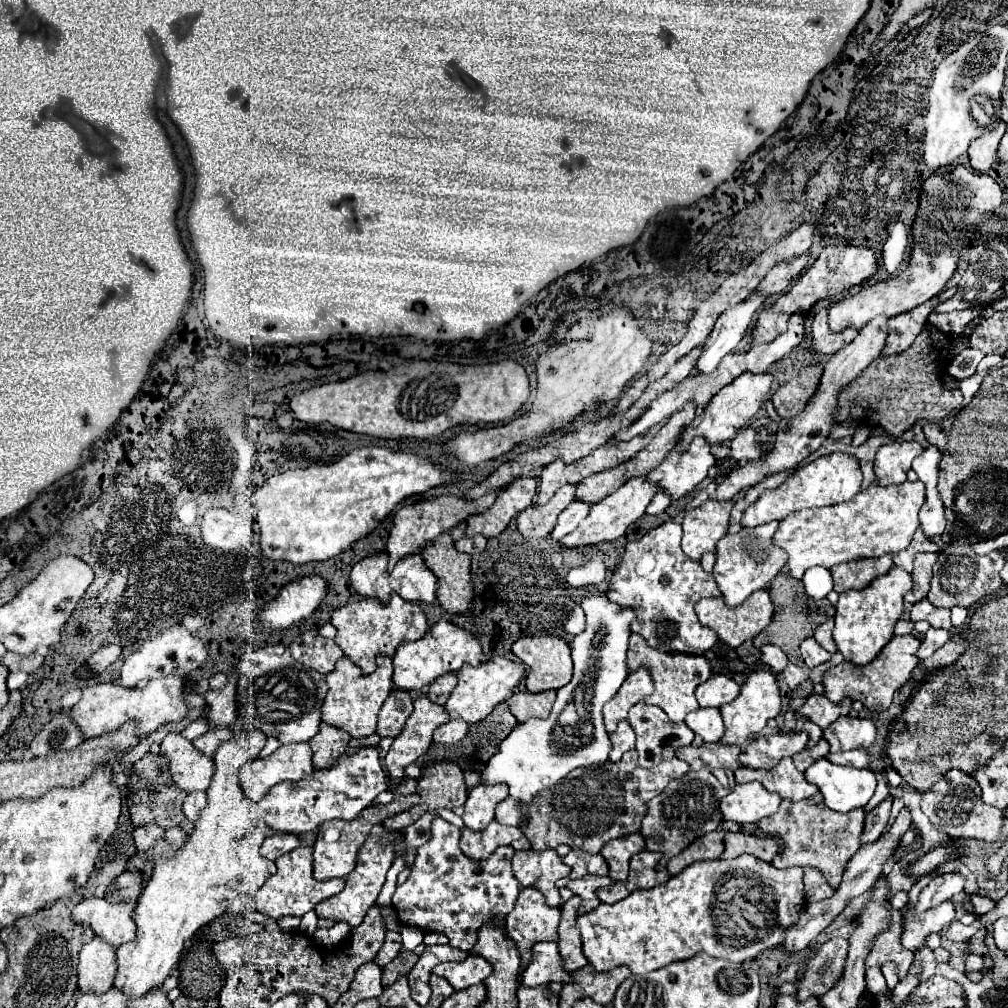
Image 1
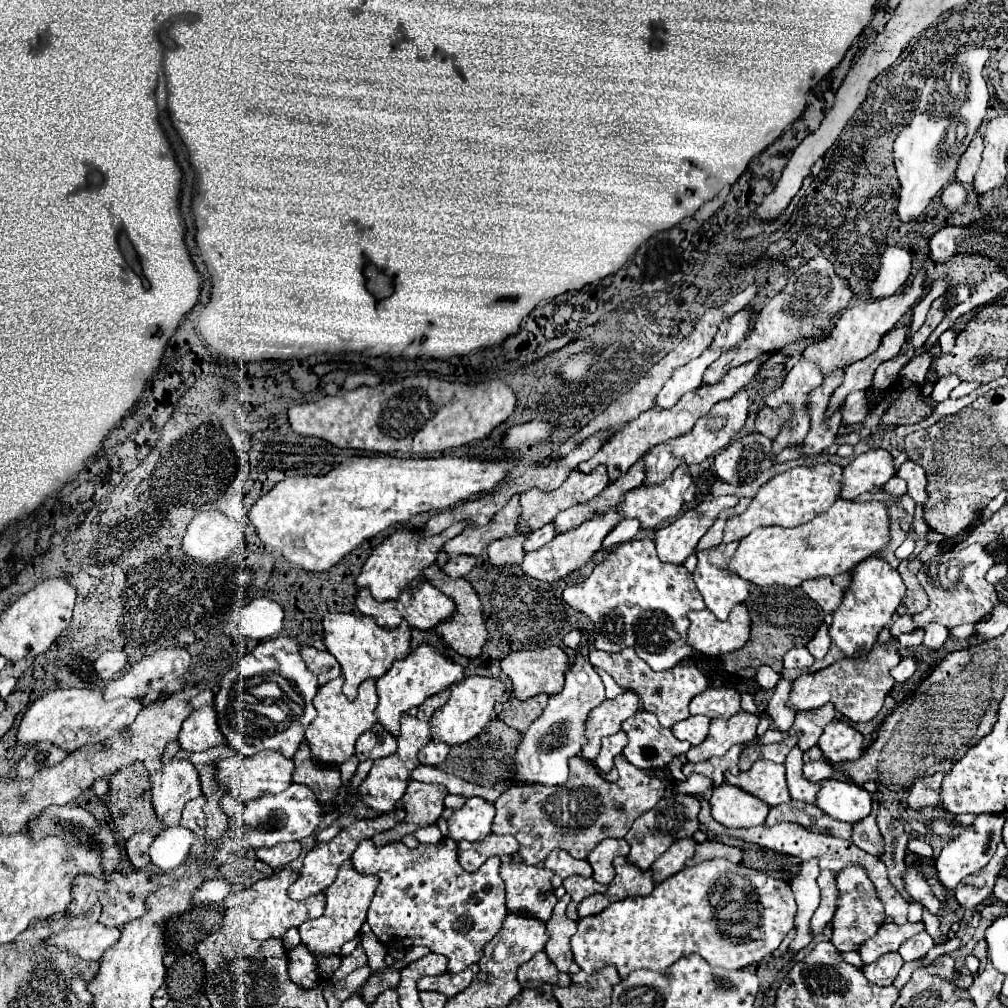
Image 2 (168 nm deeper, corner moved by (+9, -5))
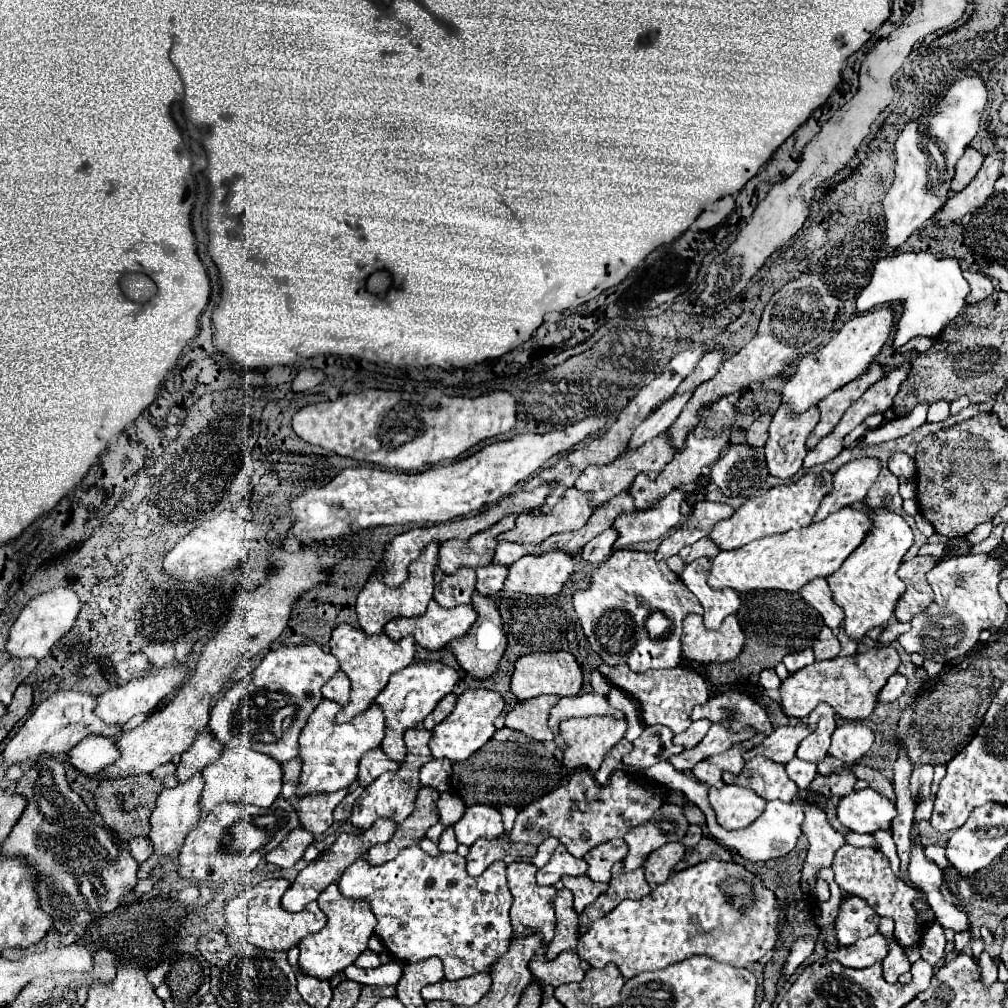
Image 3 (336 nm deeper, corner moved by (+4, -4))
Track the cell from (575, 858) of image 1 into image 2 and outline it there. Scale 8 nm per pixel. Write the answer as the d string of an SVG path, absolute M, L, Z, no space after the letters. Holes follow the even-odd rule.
M554 850L548 854L548 858L544 860L544 868L550 868L554 872L552 884L554 888L558 888L562 884L564 878L568 878L570 874L578 874L578 876L592 876L592 868L586 860L574 860L570 854L566 854L564 850Z

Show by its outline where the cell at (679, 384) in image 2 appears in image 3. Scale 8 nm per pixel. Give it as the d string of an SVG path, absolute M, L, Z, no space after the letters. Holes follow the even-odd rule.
M693 389L685 391L685 393L677 393L671 399L667 399L659 409L655 409L631 435L629 441L629 449L635 449L639 445L643 445L645 441L661 435L663 431L669 429L669 425L679 417L681 409L685 407L685 403L689 401L689 397L693 395Z

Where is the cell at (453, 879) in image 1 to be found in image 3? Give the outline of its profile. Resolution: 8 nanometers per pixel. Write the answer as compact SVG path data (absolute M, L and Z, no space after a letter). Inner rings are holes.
M413 845L383 865L369 865L365 857L357 859L339 879L339 889L345 897L361 897L371 903L377 917L375 933L395 959L417 963L429 957L439 957L443 961L445 979L449 981L489 971L491 963L507 951L513 937L509 919L511 893L505 879L505 861L495 861L481 877L471 877L465 871L465 857L457 853L441 853L433 857L419 845Z

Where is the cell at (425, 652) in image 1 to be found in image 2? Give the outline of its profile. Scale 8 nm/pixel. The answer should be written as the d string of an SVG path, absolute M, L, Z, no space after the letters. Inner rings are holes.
M422 644L412 654L408 654L404 660L394 662L392 668L382 678L376 680L376 690L378 690L378 698L380 698L378 708L376 708L378 724L382 724L394 738L398 738L400 736L400 720L398 718L404 712L424 704L426 698L430 698L442 690L448 690L452 684L460 682L462 678L464 678L464 668L460 664L454 664L446 656L434 652L432 646Z

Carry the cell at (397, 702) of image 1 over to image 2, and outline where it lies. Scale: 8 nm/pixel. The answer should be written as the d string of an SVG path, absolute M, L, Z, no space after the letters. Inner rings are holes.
M374 724L372 730L364 732L356 742L356 756L360 760L378 760L394 754L398 748L394 736L386 732L380 724Z

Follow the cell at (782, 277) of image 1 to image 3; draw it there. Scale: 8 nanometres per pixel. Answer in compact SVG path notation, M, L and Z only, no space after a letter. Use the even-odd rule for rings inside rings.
M717 349L717 351L711 351L709 355L705 355L705 357L697 363L697 367L695 367L695 371L689 375L689 379L679 385L677 393L679 393L679 391L685 391L685 389L691 389L693 385L699 385L699 383L711 379L711 375L715 375L715 371L719 371L719 365L723 363L723 359L725 359L725 349Z

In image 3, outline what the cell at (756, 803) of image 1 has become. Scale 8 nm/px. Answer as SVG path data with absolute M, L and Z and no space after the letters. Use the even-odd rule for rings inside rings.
M723 785L721 789L709 787L709 803L721 827L743 829L763 813L767 801L759 799L759 795L755 795L751 789L739 785Z

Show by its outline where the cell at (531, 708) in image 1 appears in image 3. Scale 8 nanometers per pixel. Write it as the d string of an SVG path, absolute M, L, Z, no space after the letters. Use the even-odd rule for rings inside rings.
M539 695L529 701L517 703L507 715L505 715L505 725L525 733L531 739L537 741L553 741L553 733L547 727L549 711L551 707L559 701L557 695Z

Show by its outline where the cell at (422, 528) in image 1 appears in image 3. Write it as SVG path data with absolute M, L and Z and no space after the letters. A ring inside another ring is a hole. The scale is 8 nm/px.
M429 543L427 549L423 551L423 555L409 565L407 581L401 587L395 587L395 589L391 589L391 587L387 587L383 583L383 575L385 575L383 569L375 571L367 579L363 589L359 591L357 603L355 603L361 629L365 633L373 635L373 633L381 633L389 619L395 619L395 617L419 617L419 615L423 615L429 599L433 597L433 571L437 567L437 561L439 561L439 543Z

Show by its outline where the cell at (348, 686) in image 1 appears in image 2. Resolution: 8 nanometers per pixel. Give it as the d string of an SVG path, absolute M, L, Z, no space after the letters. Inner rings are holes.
M336 678L318 690L318 694L314 696L314 708L318 714L312 720L312 724L306 728L306 736L304 736L306 742L310 744L314 762L324 766L340 766L354 754L354 744L358 736L376 724L374 710L378 706L378 696L376 696L374 682L376 680L362 682L354 702L350 702L342 692L342 684L344 684L342 678Z

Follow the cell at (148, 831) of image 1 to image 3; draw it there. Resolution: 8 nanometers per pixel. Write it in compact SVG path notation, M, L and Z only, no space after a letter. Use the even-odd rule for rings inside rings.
M135 837L135 839L131 839L129 841L129 851L131 851L131 855L133 855L133 859L137 863L147 861L153 855L153 851L151 851L151 839L149 837Z

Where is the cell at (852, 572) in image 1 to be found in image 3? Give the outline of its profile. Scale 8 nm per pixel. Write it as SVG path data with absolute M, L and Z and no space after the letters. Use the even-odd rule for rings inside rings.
M813 579L811 583L803 585L801 587L801 597L823 615L825 625L829 625L831 629L841 625L843 609L839 609L837 603L833 601L833 595L831 595L827 579Z

